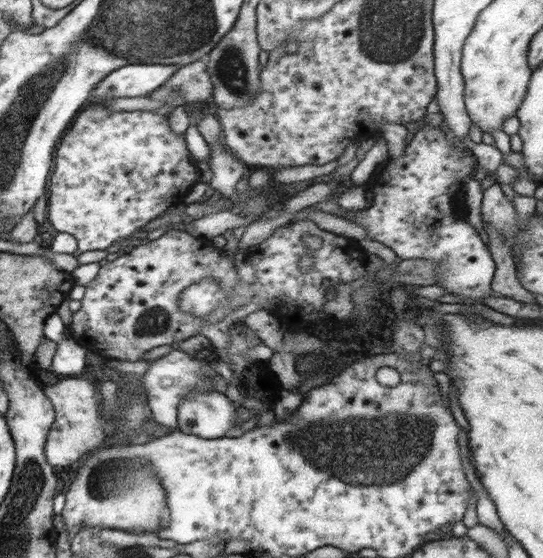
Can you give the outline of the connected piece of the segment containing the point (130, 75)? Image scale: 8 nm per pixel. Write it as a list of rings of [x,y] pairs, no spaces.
[[[129,64],[98,82],[91,98],[96,102],[105,96],[114,99],[148,96],[162,84],[166,84],[178,69],[180,66],[175,64]]]

